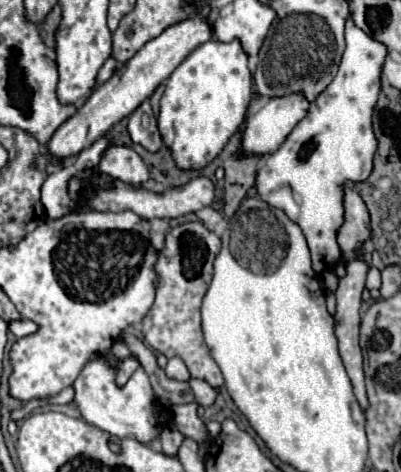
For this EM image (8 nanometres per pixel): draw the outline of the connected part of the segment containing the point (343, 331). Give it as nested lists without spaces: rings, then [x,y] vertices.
[[[354,258],[350,260],[350,264],[346,266],[346,276],[340,280],[340,286],[336,290],[336,300],[338,300],[338,308],[336,308],[336,336],[338,336],[338,348],[340,348],[340,356],[344,362],[344,368],[352,380],[354,386],[354,394],[358,398],[358,404],[362,406],[362,410],[368,408],[368,398],[366,398],[366,386],[364,386],[364,368],[362,368],[362,350],[358,344],[358,330],[360,330],[360,306],[362,306],[362,290],[364,290],[364,280],[366,280],[366,272],[368,266],[366,262]]]

